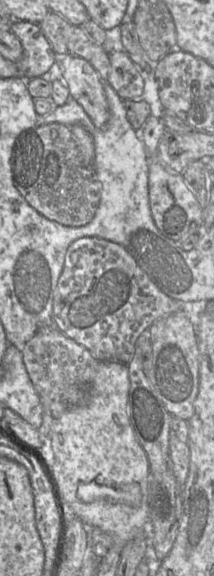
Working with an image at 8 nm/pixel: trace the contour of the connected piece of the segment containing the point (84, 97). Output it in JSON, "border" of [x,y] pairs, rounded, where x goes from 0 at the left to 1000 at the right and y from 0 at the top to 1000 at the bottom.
{"border":[[[308,92],[266,95],[276,132],[449,220],[481,220],[514,205],[481,141],[435,115],[397,102]]]}

